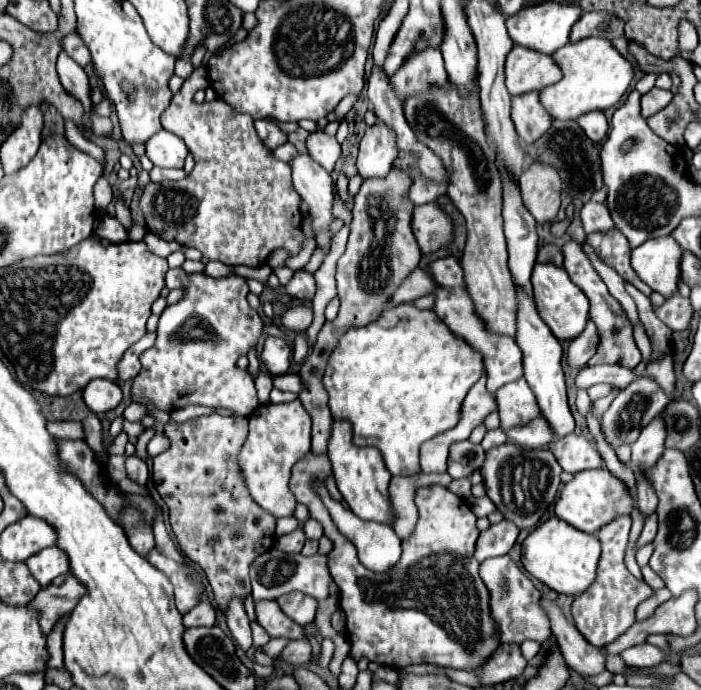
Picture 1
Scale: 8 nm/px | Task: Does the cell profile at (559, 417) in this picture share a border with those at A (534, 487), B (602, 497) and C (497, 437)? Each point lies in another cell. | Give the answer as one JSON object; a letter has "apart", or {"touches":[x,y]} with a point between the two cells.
{"A":"apart","B":"apart","C":"apart"}

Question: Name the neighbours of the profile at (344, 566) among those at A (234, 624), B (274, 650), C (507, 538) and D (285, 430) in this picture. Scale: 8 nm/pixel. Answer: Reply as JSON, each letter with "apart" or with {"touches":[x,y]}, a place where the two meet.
{"A":"apart","B":"apart","C":{"touches":[474,549]},"D":{"touches":[290,476]}}

